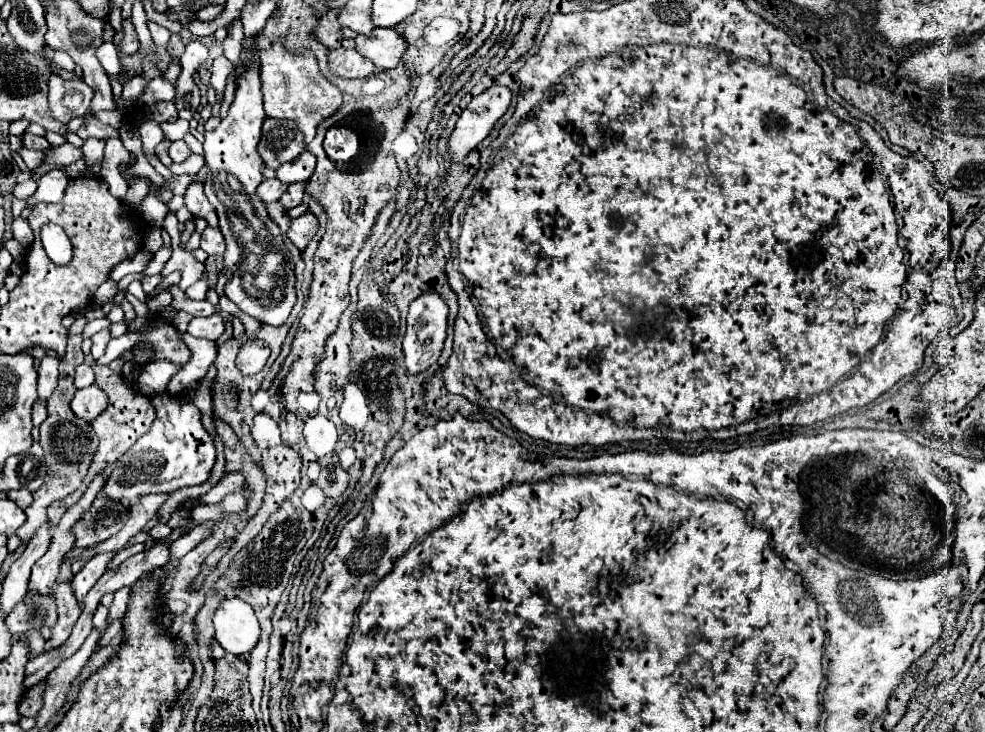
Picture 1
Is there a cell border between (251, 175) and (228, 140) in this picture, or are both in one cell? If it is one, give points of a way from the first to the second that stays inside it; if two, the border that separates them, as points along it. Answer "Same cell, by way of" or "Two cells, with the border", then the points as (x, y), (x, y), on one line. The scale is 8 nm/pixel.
Same cell, by way of (233, 161)

